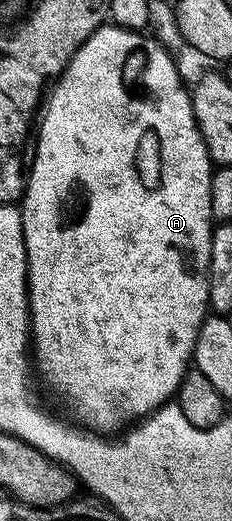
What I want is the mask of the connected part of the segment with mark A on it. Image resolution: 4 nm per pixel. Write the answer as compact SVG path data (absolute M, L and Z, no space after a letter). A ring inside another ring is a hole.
M116 25L103 26L87 37L48 92L35 132L29 184L25 186L19 206L29 266L29 326L35 371L40 378L41 375L45 378L47 386L53 387L55 394L65 395L66 405L73 410L72 418L94 432L113 433L150 415L176 396L186 371L190 370L195 337L199 337L199 329L209 311L209 262L215 226L211 213L211 177L214 170L215 164L207 153L203 133L195 121L190 88L182 83L179 69L165 46L148 33L128 31ZM125 71L137 71L137 79L145 90L142 95L129 91L125 84Z

